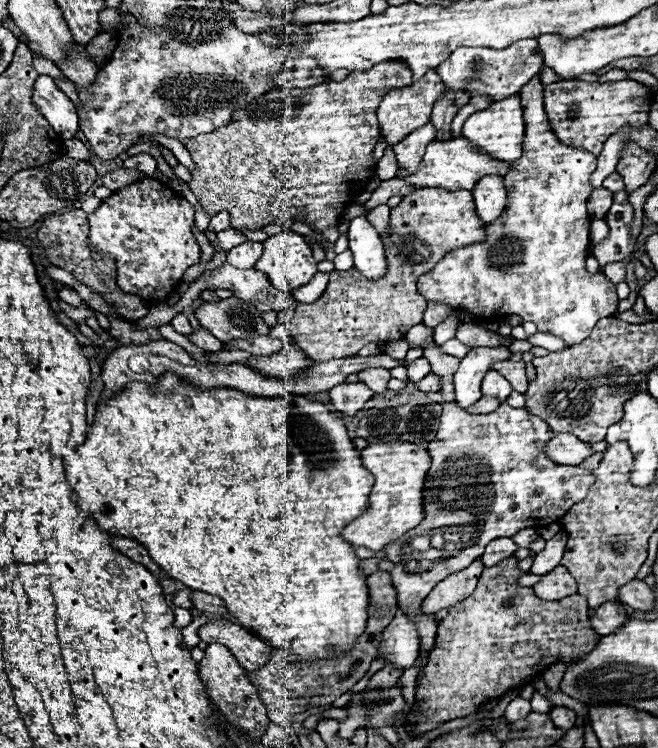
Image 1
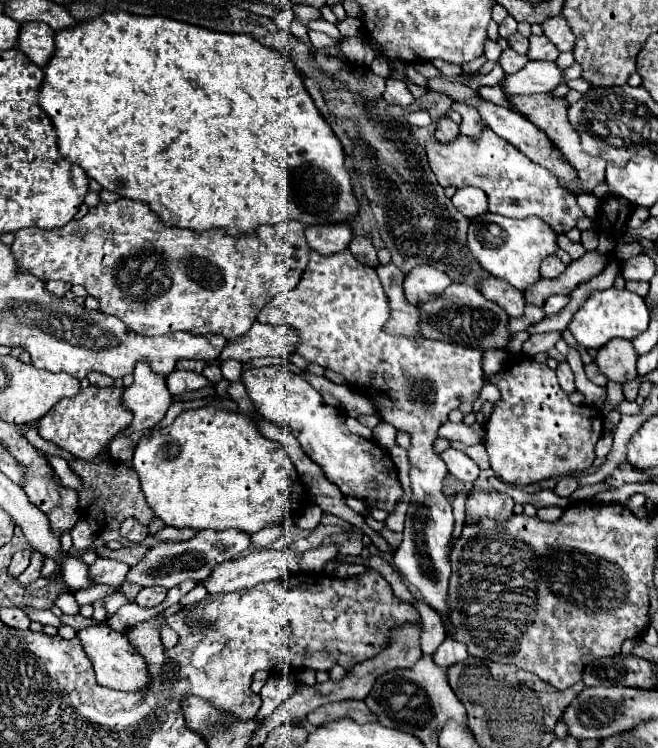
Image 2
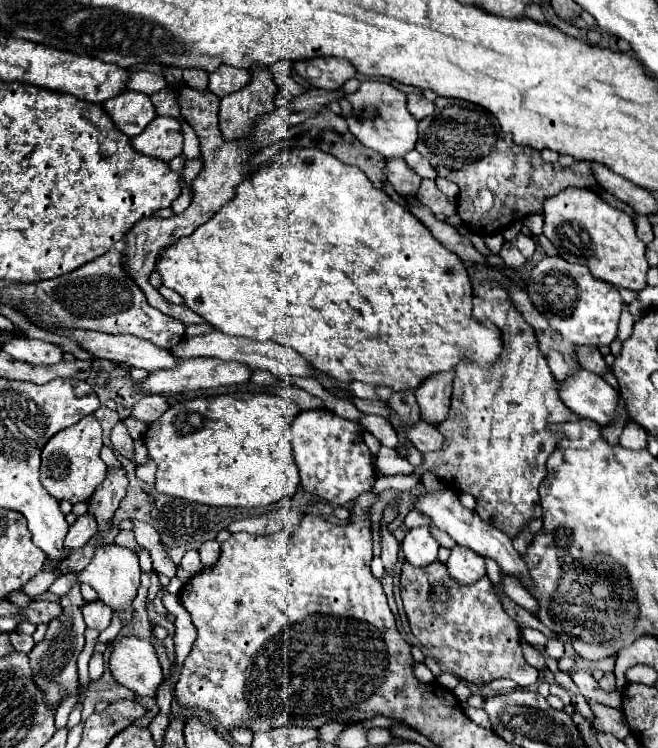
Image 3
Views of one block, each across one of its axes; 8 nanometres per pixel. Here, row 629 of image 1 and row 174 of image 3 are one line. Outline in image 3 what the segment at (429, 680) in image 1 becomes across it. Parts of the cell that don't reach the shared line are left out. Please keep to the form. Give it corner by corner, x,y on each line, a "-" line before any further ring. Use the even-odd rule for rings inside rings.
436,98
434,104
434,114
420,120
416,150
430,160
438,176
458,184
458,216
470,232
482,238
500,234
528,214
542,214
546,198
556,196
566,188
596,186
588,162
576,162
570,168
564,168
558,162
544,162
538,150
516,144
512,136
502,134
496,116
482,110
482,106
454,98
-
486,192
494,196
494,204
490,210
480,210
478,202

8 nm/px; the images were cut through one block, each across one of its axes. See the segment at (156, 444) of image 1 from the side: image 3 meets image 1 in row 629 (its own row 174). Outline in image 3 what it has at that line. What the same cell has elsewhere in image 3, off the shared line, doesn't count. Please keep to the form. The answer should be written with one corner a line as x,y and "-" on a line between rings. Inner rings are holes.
316,148
280,150
272,158
272,164
260,166
256,172
248,174
236,188
236,196
226,206
222,206
206,224
196,228
194,234
180,238
160,254
156,272
162,276
162,284
166,288
184,298
184,304
190,310
200,314
208,324
224,334
284,344
302,354
312,366
338,380
362,380
374,386
390,386
398,392
416,388
424,378
436,372
452,370
468,356
472,356
472,360
480,366
488,366
502,352
500,334
488,322
480,324
472,318
472,284
464,262
454,252
444,248
414,214
396,204
384,190
374,188
358,166
342,164
338,158
332,158
332,154

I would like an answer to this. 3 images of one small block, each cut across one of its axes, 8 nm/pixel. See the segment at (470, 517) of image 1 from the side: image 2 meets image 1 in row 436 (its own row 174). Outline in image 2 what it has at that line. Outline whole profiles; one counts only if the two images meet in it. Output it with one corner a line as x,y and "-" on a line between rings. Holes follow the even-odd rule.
484,128
478,138
458,134
450,144
432,140
426,146
426,156
430,170
436,174
440,186
476,186
484,190
490,202
490,212
494,214
508,218
538,216
548,222
556,234
566,234
576,226
580,218
584,218
576,196
570,194
554,174
550,174
542,166
536,166
534,162
528,162
528,158
520,154
520,150
516,150
504,138
496,136
490,128

